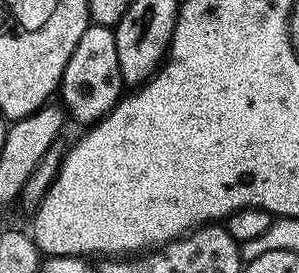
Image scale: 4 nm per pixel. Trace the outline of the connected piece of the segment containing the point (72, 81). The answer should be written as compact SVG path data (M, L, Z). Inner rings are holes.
M89 24L78 39L62 75L59 98L66 113L83 126L95 124L118 104L124 86L117 63L114 31L108 25Z

